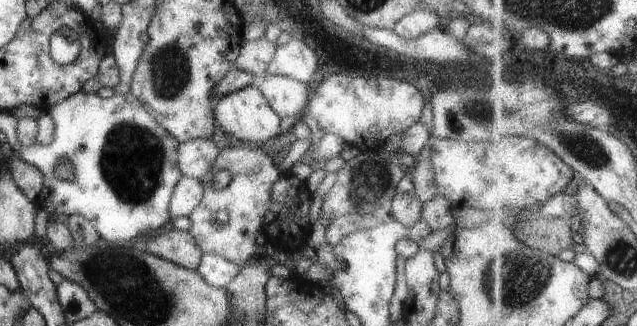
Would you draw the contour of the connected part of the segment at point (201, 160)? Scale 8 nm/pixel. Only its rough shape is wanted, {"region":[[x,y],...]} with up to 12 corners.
{"region":[[210,138],[179,143],[181,175],[200,179],[220,150]]}

